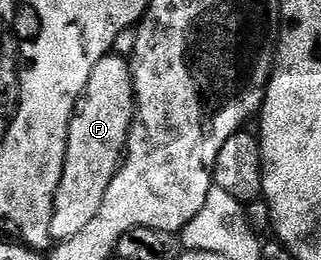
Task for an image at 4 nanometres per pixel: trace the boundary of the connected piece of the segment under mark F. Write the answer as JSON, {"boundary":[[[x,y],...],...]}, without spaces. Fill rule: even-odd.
{"boundary":[[[115,53],[103,55],[98,65],[94,65],[84,91],[72,110],[72,118],[68,120],[66,161],[62,169],[62,181],[54,197],[50,221],[50,236],[53,240],[63,241],[74,237],[74,233],[90,225],[94,213],[98,213],[98,205],[125,154],[133,114],[132,69],[129,60]]]}

